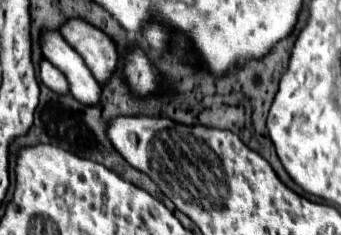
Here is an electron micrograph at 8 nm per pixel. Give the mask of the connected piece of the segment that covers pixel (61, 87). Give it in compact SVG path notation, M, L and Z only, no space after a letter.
M40 60L40 72L38 72L38 76L40 76L42 84L46 84L56 94L68 94L68 82L66 82L66 78L48 60Z

